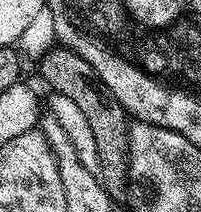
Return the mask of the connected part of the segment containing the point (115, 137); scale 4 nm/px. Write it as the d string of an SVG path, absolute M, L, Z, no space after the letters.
M56 45L56 50L51 50L39 62L39 74L52 87L54 93L66 96L68 100L77 103L77 109L83 113L85 120L89 120L89 128L93 132L95 143L97 144L97 160L99 161L98 179L102 182L107 193L112 196L122 195L127 181L127 127L129 125L129 115L124 110L123 105L117 102L108 90L103 89L103 83L93 72L93 68L77 52L67 49L66 46Z

